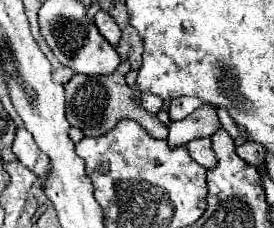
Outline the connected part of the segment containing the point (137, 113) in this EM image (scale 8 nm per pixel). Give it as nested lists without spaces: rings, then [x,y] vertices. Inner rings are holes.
[[[122,60],[120,66],[106,76],[86,76],[86,74],[74,74],[66,84],[66,118],[72,126],[80,128],[84,136],[102,136],[108,130],[112,130],[122,118],[130,118],[138,122],[150,136],[154,138],[168,138],[168,128],[158,120],[158,116],[146,112],[134,98],[134,90],[126,84],[124,76],[130,72],[130,62]]]

